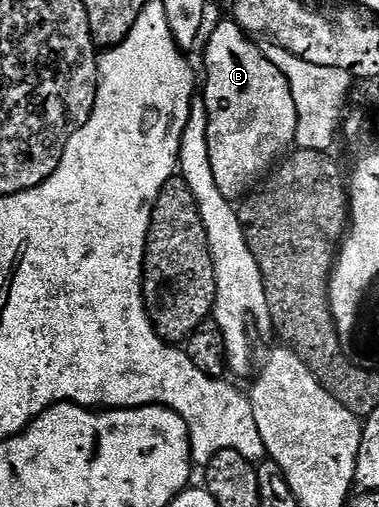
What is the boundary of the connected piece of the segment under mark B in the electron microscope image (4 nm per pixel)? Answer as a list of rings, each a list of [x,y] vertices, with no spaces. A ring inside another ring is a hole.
[[[227,21],[213,28],[204,46],[202,97],[208,117],[208,151],[214,184],[218,184],[222,196],[240,200],[293,145],[299,116],[286,76],[271,63],[259,45],[252,43],[255,41],[242,27],[235,21]]]

